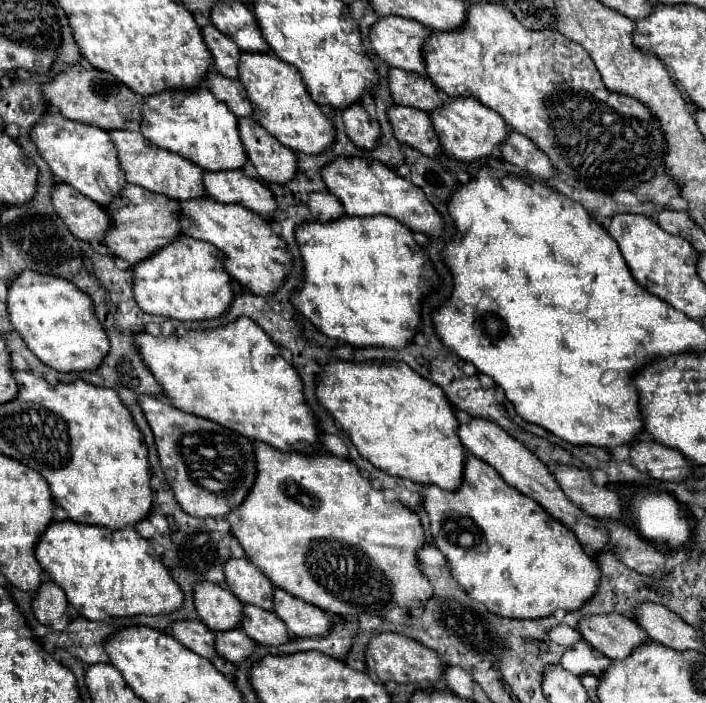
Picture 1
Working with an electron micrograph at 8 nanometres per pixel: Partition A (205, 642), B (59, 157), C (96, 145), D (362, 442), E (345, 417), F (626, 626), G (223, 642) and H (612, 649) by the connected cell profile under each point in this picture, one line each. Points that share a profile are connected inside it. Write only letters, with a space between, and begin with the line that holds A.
A
B C
D E
F H
G

